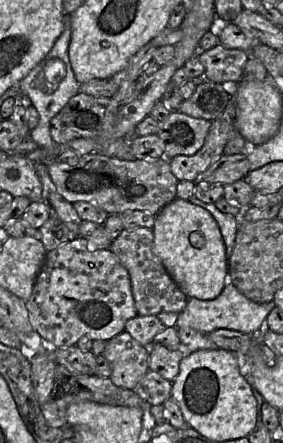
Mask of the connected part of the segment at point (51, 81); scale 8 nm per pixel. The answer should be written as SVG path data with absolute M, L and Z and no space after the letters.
M67 19L64 31L48 55L18 83L20 91L29 97L32 106L35 107L39 113L39 122L37 126L30 131L27 137L39 147L50 147L56 144L51 137L50 122L52 118L64 108L69 100L80 92L81 84L75 77L68 54L70 40L71 23Z

